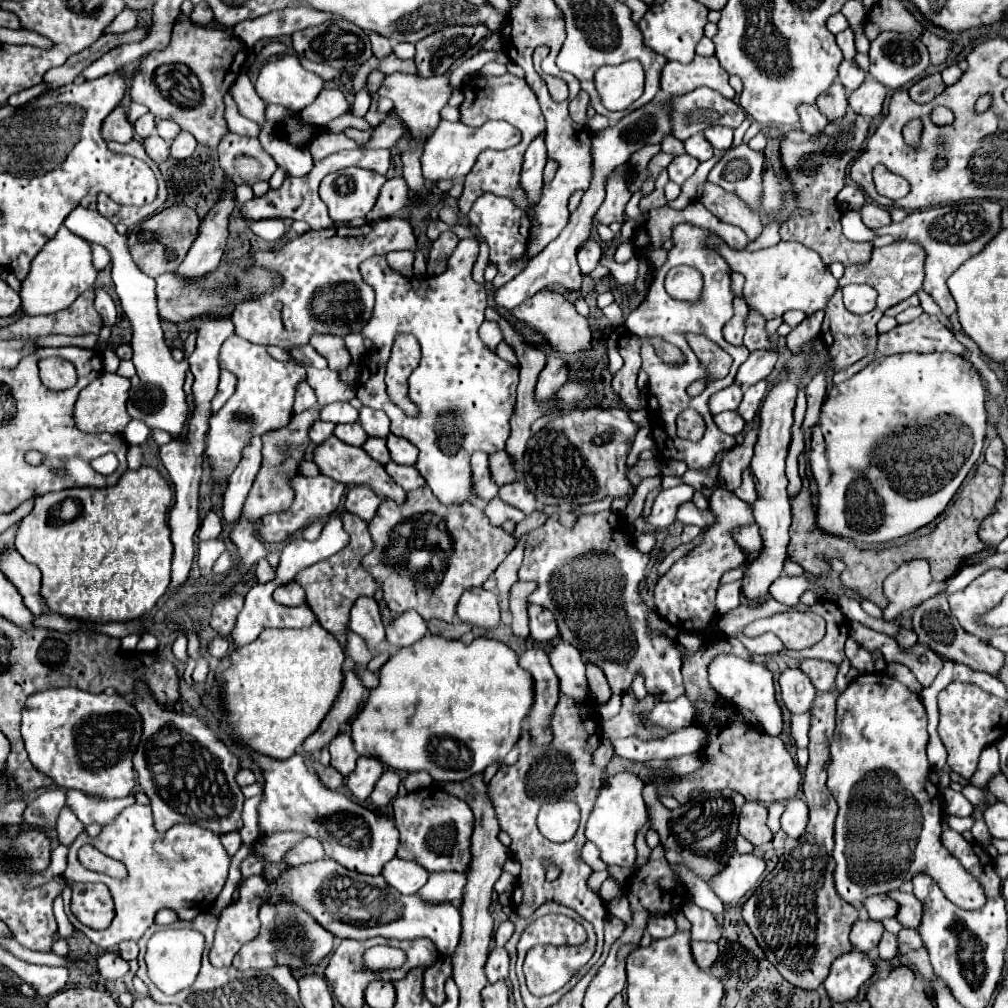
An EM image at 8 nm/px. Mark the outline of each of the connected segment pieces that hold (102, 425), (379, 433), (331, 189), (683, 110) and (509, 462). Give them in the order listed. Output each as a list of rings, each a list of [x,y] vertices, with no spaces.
[[[101,373],[93,383],[89,383],[85,389],[81,389],[79,399],[73,409],[73,421],[77,429],[83,433],[113,433],[121,435],[127,423],[131,421],[127,413],[127,397],[129,397],[129,379],[117,375],[117,373]]]
[[[363,407],[359,417],[361,417],[361,425],[367,431],[367,435],[371,435],[371,437],[387,437],[391,433],[389,417],[383,411]]]
[[[347,167],[347,169],[339,169],[331,175],[327,175],[321,181],[319,195],[321,195],[323,203],[327,205],[329,215],[335,223],[349,223],[357,217],[365,217],[373,209],[383,183],[385,183],[385,175],[373,173],[373,171],[361,169],[361,167]]]
[[[701,87],[681,97],[673,97],[673,137],[679,141],[703,133],[711,125],[739,127],[745,111],[739,103],[725,99],[721,93]]]
[[[499,451],[499,453],[491,455],[491,473],[493,473],[493,481],[497,485],[513,483],[513,481],[523,477],[523,473],[517,471],[517,467],[513,465],[513,459],[505,451]]]

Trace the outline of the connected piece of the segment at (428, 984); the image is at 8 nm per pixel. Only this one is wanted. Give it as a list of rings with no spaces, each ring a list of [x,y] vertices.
[[[441,957],[433,967],[425,969],[423,973],[423,993],[429,1001],[433,1001],[435,1005],[441,1005],[445,1001],[445,993],[443,993],[443,983],[447,977],[451,977],[451,957]]]

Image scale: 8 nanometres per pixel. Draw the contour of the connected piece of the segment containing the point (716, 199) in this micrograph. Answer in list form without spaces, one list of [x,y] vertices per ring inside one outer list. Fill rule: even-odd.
[[[705,181],[699,185],[697,199],[721,221],[741,227],[749,237],[749,241],[755,241],[761,235],[763,231],[761,215],[753,213],[753,209],[749,209],[737,195],[727,193],[717,185]]]

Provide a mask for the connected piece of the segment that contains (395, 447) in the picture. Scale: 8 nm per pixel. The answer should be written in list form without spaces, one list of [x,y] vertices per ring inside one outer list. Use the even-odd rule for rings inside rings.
[[[389,435],[387,437],[387,447],[391,451],[391,459],[399,465],[415,465],[417,463],[417,455],[419,455],[419,449],[409,443],[407,439],[403,437],[397,437],[397,435]]]

